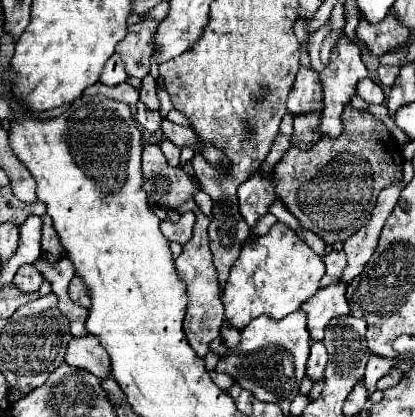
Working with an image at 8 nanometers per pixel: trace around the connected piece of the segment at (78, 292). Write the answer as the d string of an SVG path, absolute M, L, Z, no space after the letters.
M73 277L73 279L71 279L71 283L69 283L69 297L71 297L73 303L77 303L79 307L89 309L89 297L87 297L85 287L81 285L79 277Z

